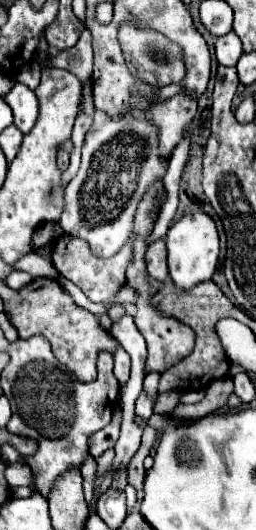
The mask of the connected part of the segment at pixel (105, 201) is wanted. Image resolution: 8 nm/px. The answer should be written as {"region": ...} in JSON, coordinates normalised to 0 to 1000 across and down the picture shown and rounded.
{"region":[[[445,225],[414,228],[383,247],[344,247],[320,277],[320,311],[305,330],[266,345],[250,368],[250,398],[234,409],[234,425],[258,443],[313,447],[352,462],[367,485],[422,489],[453,481],[508,443],[508,428],[523,425],[531,387],[570,364],[570,353],[602,345],[602,338],[641,334],[648,311],[617,300],[617,258],[602,255],[602,240],[570,228],[492,228]]]}

